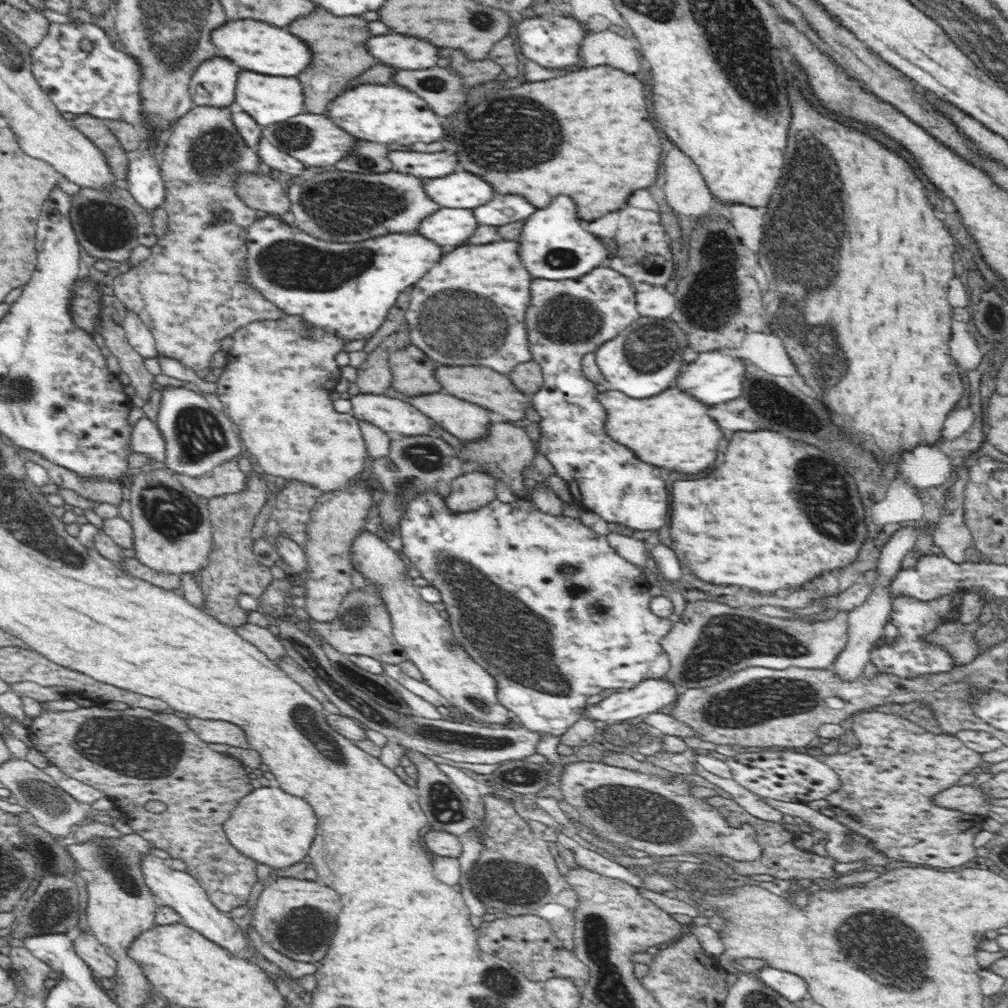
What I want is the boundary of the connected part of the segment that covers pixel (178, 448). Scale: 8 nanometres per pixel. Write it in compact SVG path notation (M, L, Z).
M164 386L162 392L157 428L166 444L164 463L167 470L202 477L240 454L242 443L225 412L215 410L204 396L184 387Z

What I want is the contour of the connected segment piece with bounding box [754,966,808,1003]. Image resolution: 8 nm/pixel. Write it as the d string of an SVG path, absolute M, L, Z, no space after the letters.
M764 967L758 970L755 978L766 983L771 989L780 993L791 1003L798 1003L802 998L808 997L807 982L797 974L792 974L784 970L778 970L772 967Z

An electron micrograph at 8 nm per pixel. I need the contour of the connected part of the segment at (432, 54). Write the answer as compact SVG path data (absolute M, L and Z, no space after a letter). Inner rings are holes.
M402 34L374 36L368 40L368 50L382 64L396 66L400 70L424 70L436 66L438 48L432 42L410 38Z

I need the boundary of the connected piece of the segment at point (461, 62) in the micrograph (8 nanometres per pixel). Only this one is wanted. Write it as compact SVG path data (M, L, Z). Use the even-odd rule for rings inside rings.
M454 50L454 54L450 56L452 63L450 67L456 69L462 77L462 83L466 83L472 87L483 82L490 82L502 74L502 67L497 62L490 59L470 60L467 58L468 54Z

